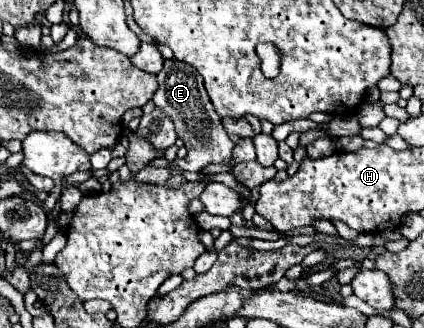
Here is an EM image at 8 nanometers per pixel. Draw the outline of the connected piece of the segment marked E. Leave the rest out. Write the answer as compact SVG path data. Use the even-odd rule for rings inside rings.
M173 59L173 61L165 61L163 71L157 75L157 81L159 81L159 89L155 91L153 101L173 119L177 135L185 141L185 147L189 151L185 163L175 163L175 167L185 171L199 171L209 163L229 163L233 141L229 139L227 131L223 129L221 117L217 115L213 103L209 101L201 75L191 65Z

